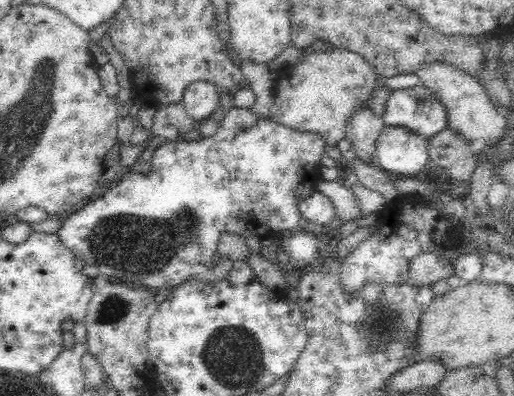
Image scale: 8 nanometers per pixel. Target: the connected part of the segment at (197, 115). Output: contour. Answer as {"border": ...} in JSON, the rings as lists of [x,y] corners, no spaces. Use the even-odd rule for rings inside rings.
{"border":[[[206,80],[189,83],[181,100],[185,112],[196,122],[212,117],[213,110],[218,106],[218,93],[219,88]]]}

